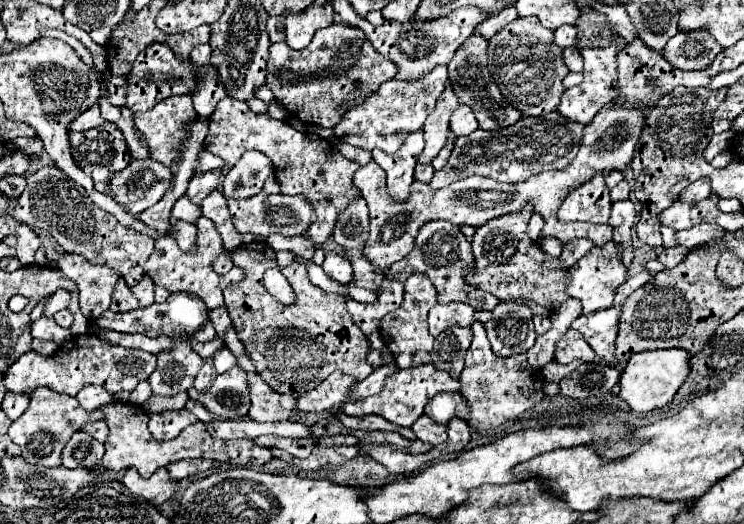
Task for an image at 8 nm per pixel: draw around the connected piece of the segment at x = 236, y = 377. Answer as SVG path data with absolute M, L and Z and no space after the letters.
M241 368L217 376L211 388L203 394L195 390L195 398L201 400L201 404L207 406L209 412L217 414L221 420L241 420L251 408L247 378Z

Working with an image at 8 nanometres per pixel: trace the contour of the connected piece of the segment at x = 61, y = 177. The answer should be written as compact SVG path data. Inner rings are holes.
M47 164L27 178L27 186L17 198L13 218L19 224L49 232L65 252L77 252L91 264L113 268L129 286L135 286L145 276L143 264L153 252L153 238L127 230L111 214L99 210L87 194L83 194L83 188L75 186L55 164Z

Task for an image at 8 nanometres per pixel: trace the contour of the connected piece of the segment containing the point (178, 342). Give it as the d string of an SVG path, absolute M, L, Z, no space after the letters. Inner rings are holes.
M191 336L173 338L171 350L157 354L157 368L147 378L151 392L159 396L175 396L193 386L195 372L199 372L201 356L191 348Z

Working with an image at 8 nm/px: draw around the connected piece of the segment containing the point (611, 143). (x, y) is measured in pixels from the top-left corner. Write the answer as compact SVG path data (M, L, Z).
M607 104L607 106L603 106L603 110L597 112L593 122L583 128L583 140L581 140L579 152L565 170L539 172L521 184L501 184L491 178L471 176L471 178L459 180L441 190L433 190L429 184L415 180L413 188L411 188L411 198L403 204L397 204L389 198L385 174L371 160L369 164L361 166L353 176L353 184L359 188L359 192L367 200L369 216L371 216L371 230L363 244L363 256L367 256L373 266L387 270L391 264L405 258L413 250L413 240L415 240L419 226L423 226L429 220L449 220L455 226L469 224L469 226L477 228L477 226L487 224L487 220L499 218L501 214L521 212L527 204L533 204L533 212L541 214L545 220L545 226L541 230L543 238L553 236L561 242L567 242L571 238L589 238L589 240L593 240L595 246L603 246L605 242L611 240L613 228L609 224L559 222L557 210L559 210L561 202L565 200L565 196L571 194L571 190L579 188L583 182L591 180L593 174L603 172L603 170L625 172L627 164L631 164L631 158L635 152L635 142L639 140L639 134L643 130L643 120L645 118L639 118L639 112L631 110L631 106Z

